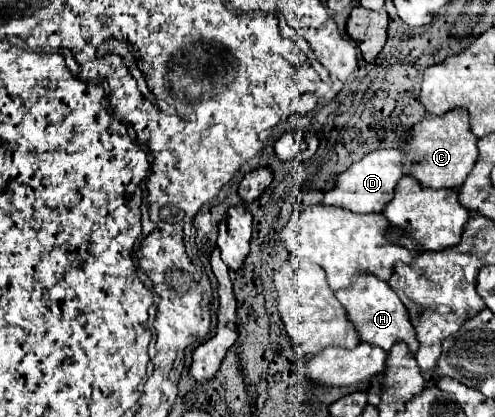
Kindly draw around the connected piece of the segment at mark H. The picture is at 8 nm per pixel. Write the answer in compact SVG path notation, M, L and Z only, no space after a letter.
M354 274L352 284L346 290L338 290L336 298L346 308L348 318L356 324L362 342L390 350L396 342L404 340L412 352L418 350L418 340L414 334L414 326L406 314L406 308L394 294L394 290L390 290L390 286L380 278L374 278L374 274Z

